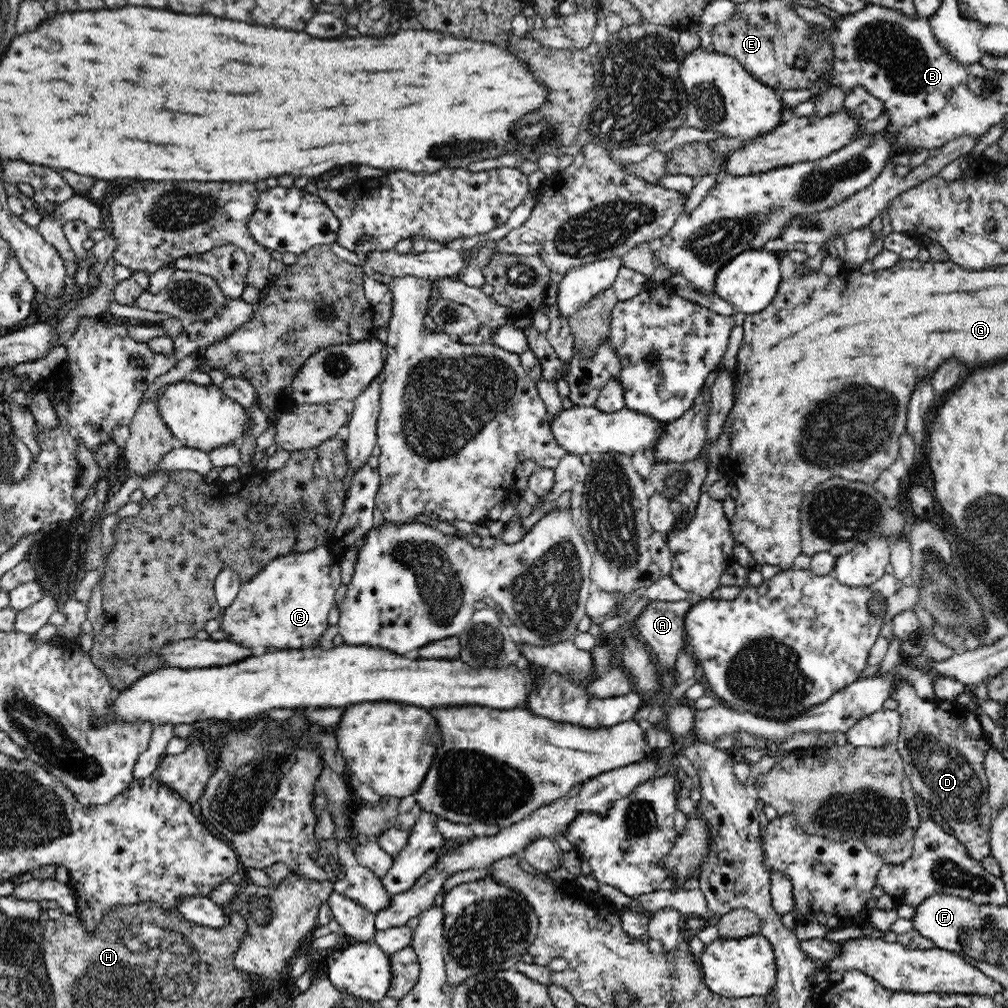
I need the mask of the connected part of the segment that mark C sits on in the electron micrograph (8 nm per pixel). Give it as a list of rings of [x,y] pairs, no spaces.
[[[364,464],[362,468],[355,470],[351,480],[342,516],[332,534],[332,541],[326,545],[320,545],[308,552],[296,552],[287,556],[280,556],[266,564],[250,580],[239,588],[238,596],[229,608],[223,609],[220,616],[222,620],[221,631],[230,633],[229,641],[244,645],[245,648],[274,647],[274,650],[300,650],[320,647],[320,638],[328,630],[328,615],[334,610],[334,594],[340,588],[340,562],[346,551],[353,549],[355,542],[360,540],[368,530],[374,526],[372,512],[374,512],[375,496],[380,486],[381,476],[379,470]]]

